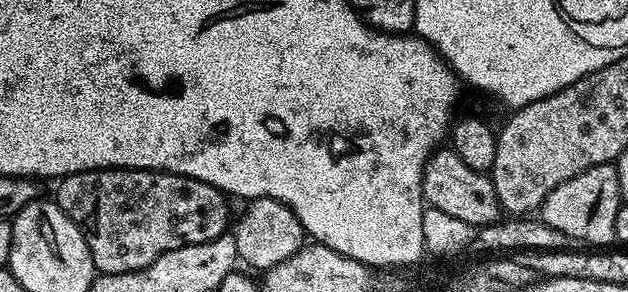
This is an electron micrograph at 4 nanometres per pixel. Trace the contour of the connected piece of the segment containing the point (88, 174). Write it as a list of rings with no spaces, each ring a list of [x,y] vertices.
[[[85,170],[67,174],[57,186],[58,207],[80,228],[98,274],[143,270],[164,252],[216,240],[227,233],[232,222],[230,206],[226,203],[229,201],[222,191],[207,182],[183,174],[167,174],[164,170]]]

